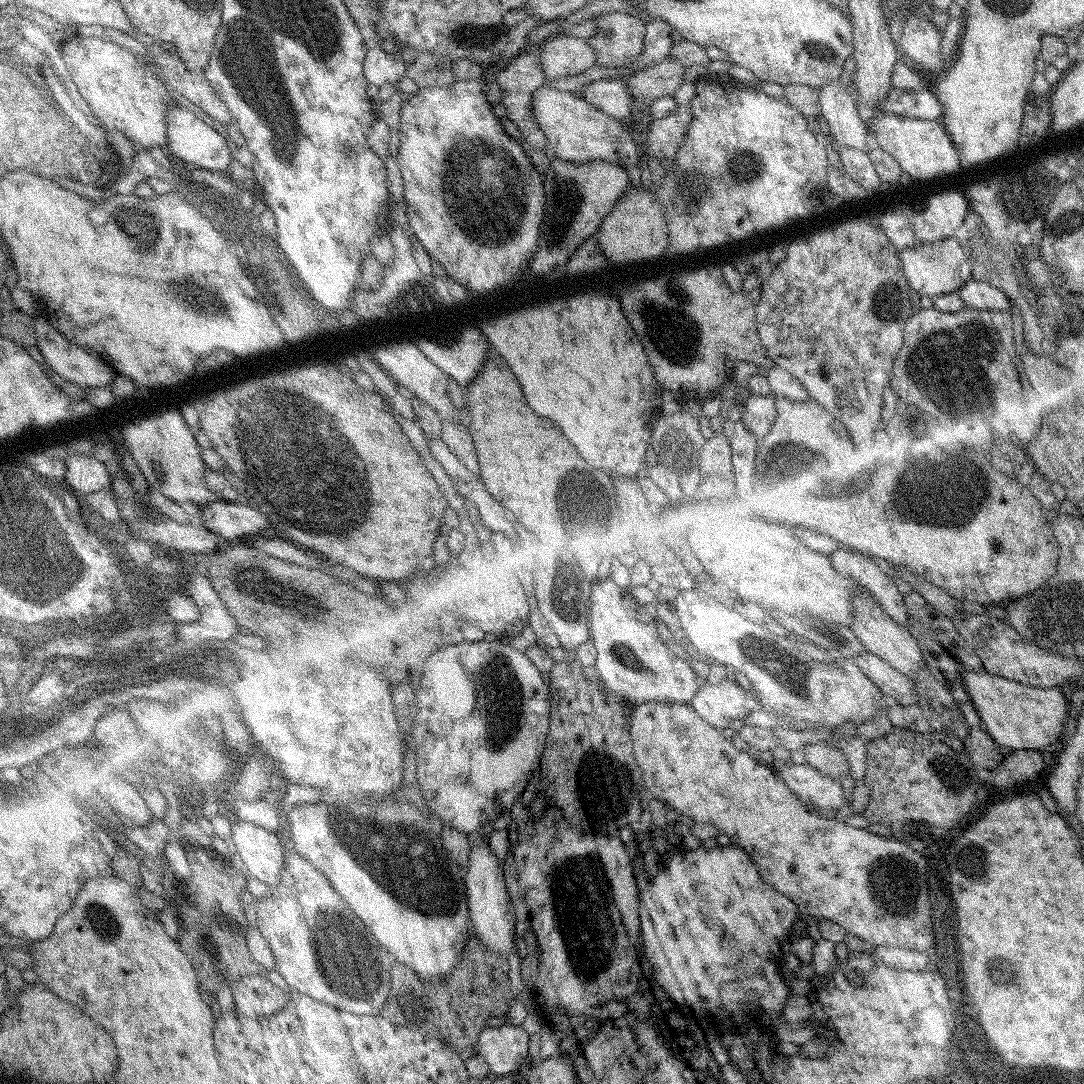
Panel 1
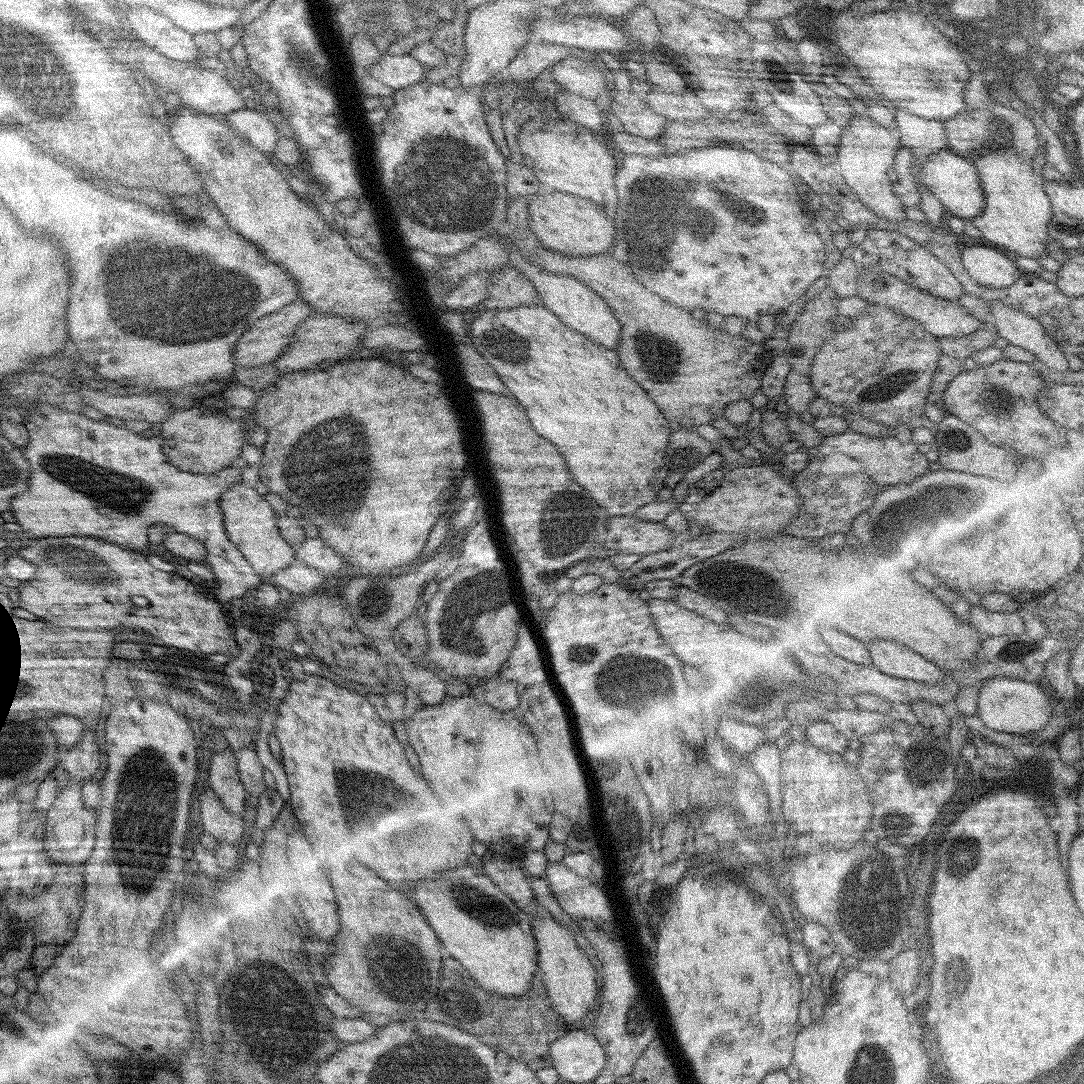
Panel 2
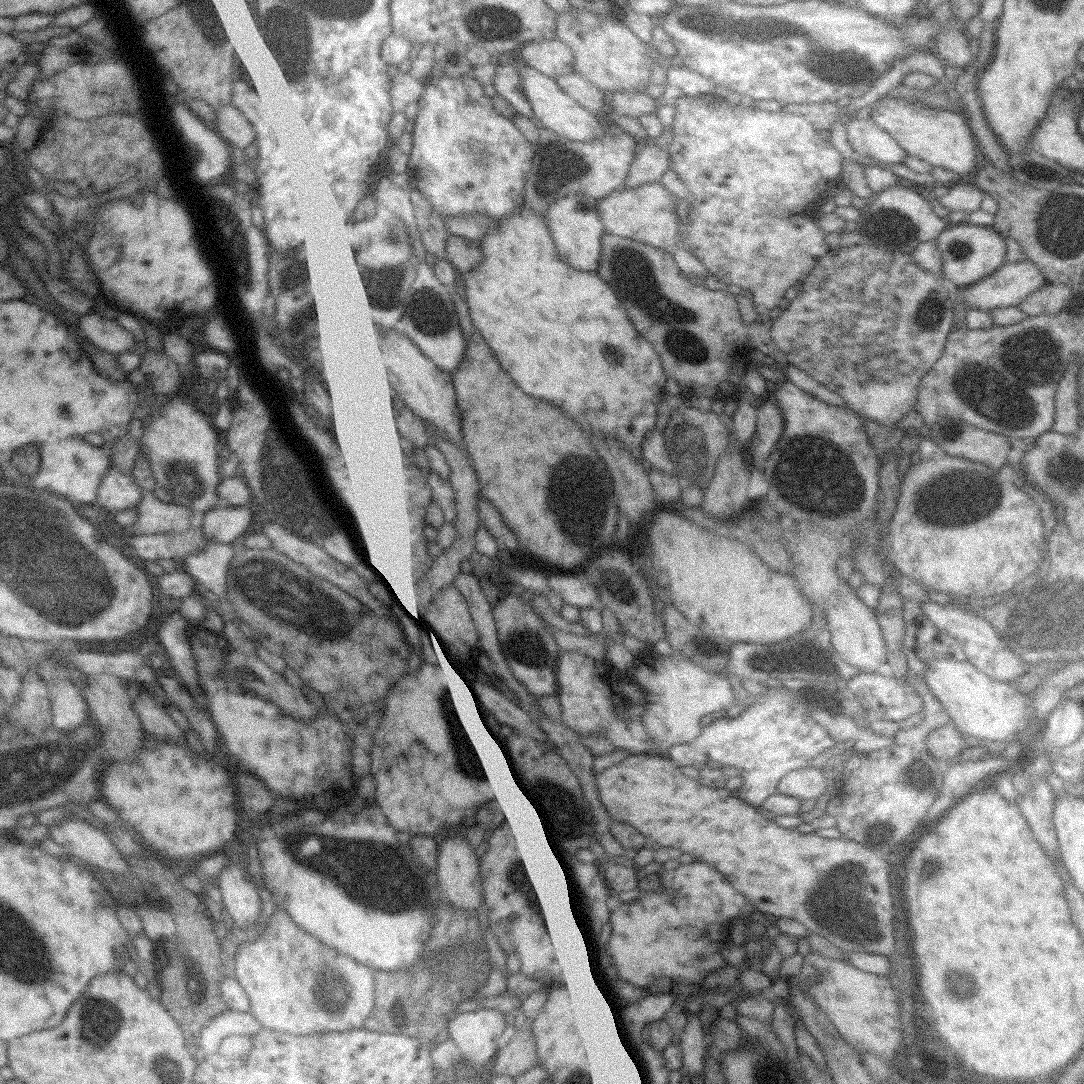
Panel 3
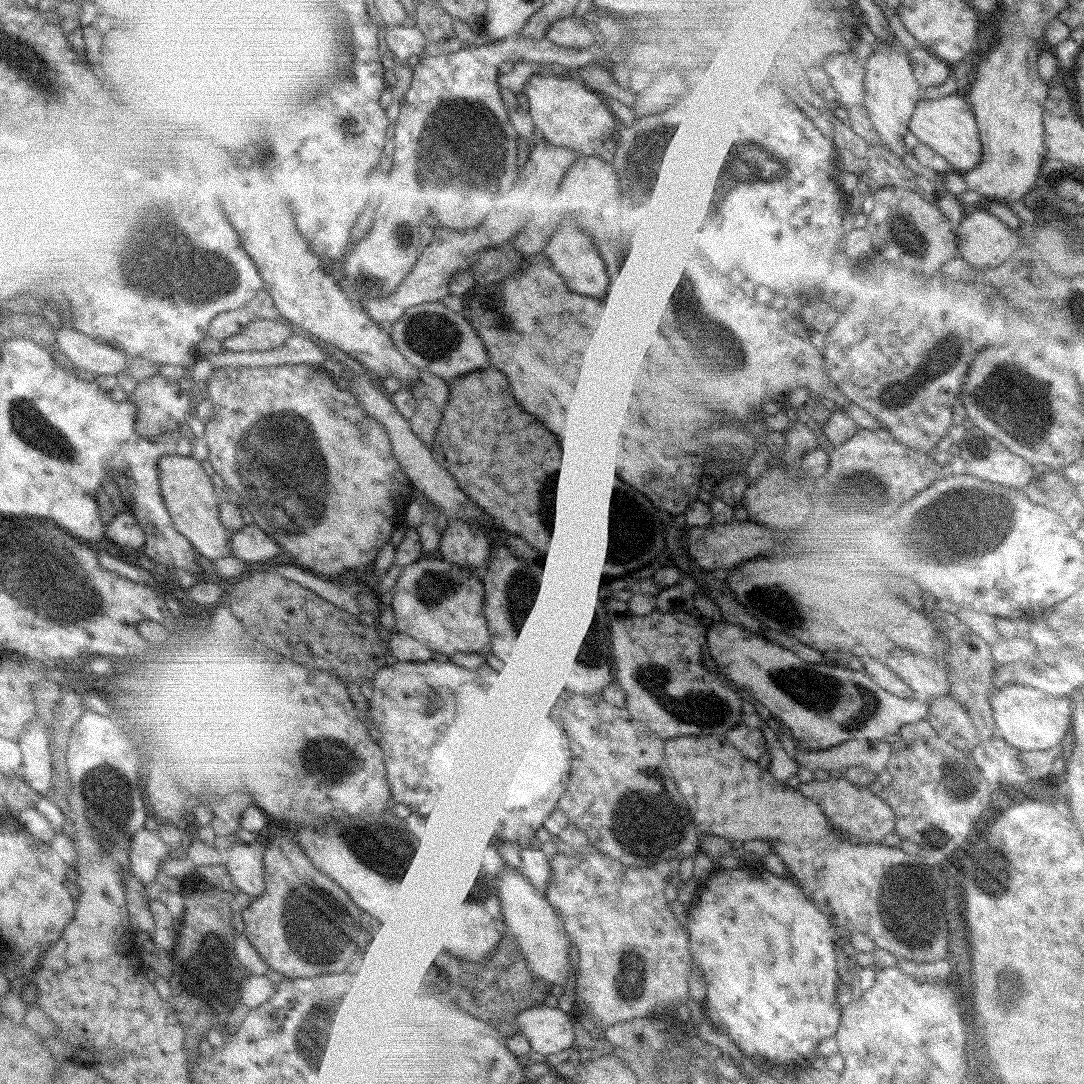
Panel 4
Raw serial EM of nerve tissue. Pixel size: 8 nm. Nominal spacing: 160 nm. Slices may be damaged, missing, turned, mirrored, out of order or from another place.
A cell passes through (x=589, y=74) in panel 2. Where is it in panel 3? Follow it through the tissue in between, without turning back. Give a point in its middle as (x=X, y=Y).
(x=552, y=58)

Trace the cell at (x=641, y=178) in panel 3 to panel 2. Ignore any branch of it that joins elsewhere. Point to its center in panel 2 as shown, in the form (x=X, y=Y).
(x=766, y=141)

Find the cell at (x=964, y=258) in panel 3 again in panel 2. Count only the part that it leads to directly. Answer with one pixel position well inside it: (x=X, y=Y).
(x=992, y=269)

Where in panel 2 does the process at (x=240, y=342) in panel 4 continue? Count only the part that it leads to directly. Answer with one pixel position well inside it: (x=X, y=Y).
(x=326, y=339)

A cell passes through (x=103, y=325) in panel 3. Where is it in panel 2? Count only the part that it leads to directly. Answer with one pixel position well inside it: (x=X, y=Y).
(x=152, y=409)

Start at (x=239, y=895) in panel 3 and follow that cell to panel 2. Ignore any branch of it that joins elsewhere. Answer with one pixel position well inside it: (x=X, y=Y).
(x=317, y=899)

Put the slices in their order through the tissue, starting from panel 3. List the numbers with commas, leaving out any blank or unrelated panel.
3, 1, 4, 2

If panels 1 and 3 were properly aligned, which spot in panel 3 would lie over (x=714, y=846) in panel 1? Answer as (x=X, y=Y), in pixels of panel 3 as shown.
(x=689, y=860)

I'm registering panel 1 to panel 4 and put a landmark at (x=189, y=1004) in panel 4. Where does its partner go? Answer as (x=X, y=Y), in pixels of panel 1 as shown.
(x=212, y=987)

